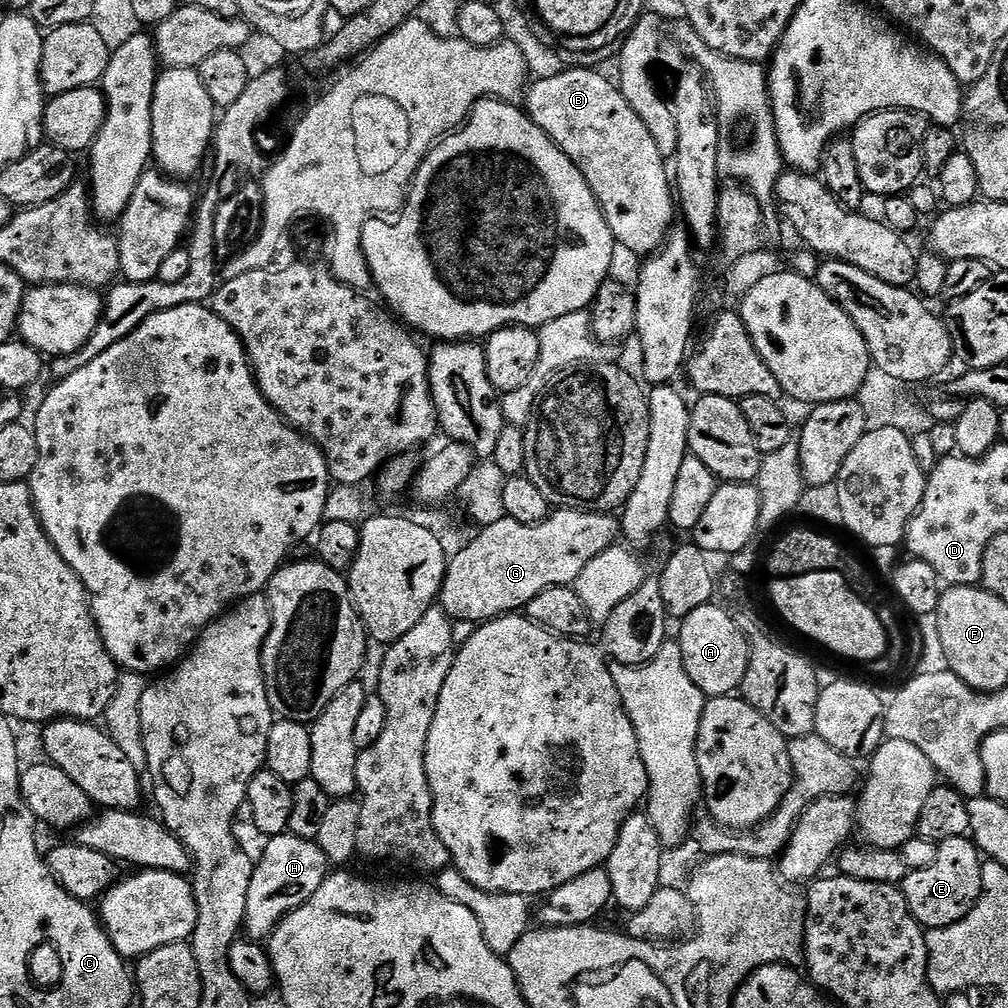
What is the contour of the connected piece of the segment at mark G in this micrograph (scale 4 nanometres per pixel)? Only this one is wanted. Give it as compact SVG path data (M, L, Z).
M562 508L553 511L540 524L523 524L505 518L479 529L476 537L469 539L458 554L448 561L448 569L444 575L444 585L440 587L439 607L453 620L471 626L479 626L489 620L497 620L500 616L519 613L527 609L530 598L542 594L542 590L550 590L554 586L575 585L578 574L586 570L586 566L598 554L613 547L621 535L619 519L606 512L577 512L574 508Z

